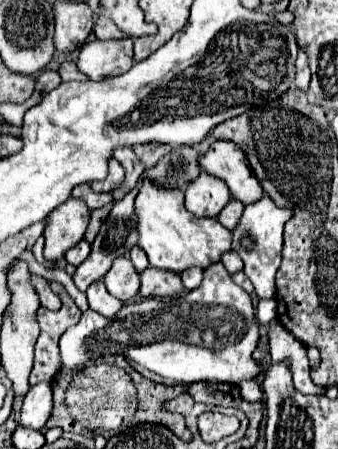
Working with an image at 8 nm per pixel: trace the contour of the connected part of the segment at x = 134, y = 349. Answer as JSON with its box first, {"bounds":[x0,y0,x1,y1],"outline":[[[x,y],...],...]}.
{"bounds":[60,264,262,384],"outline":[[[214,264],[208,270],[204,270],[204,280],[196,290],[182,292],[180,296],[146,298],[142,302],[124,304],[114,318],[104,318],[94,310],[84,312],[80,322],[62,334],[60,352],[62,352],[62,368],[80,368],[88,362],[96,362],[98,358],[106,356],[108,350],[110,354],[122,354],[126,358],[132,358],[140,366],[178,384],[192,384],[192,382],[236,384],[242,380],[254,380],[262,372],[262,364],[258,364],[252,358],[258,340],[260,332],[250,294],[244,292],[238,284],[234,284],[224,264]]]}

